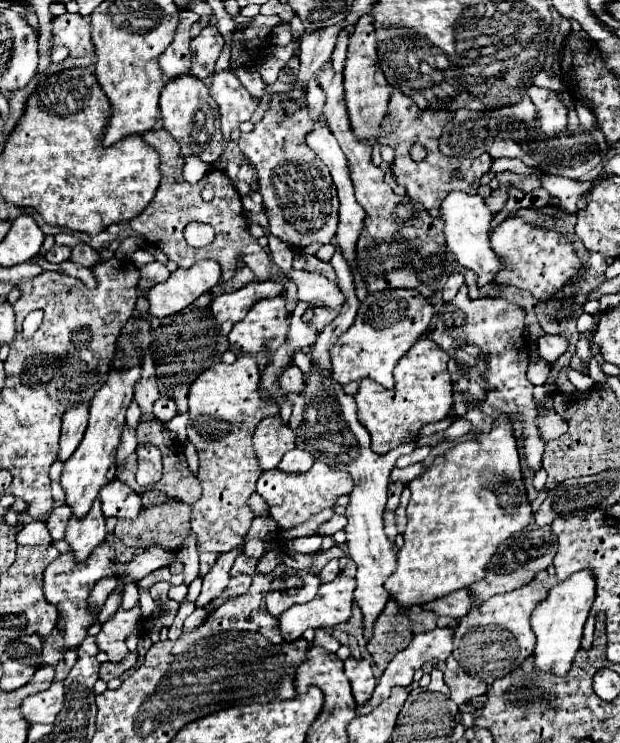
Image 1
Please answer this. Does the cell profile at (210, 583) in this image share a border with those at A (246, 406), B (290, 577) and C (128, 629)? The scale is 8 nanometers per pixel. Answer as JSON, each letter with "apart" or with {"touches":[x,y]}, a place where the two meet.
{"A":{"touches":[231,550]},"B":"apart","C":"apart"}

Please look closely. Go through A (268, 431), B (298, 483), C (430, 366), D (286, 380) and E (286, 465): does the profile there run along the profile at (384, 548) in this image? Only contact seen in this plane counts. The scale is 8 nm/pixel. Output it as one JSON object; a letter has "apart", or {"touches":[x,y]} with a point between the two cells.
{"A":{"touches":[293,431]},"B":{"touches":[339,469]},"C":{"touches":[370,435]},"D":{"touches":[299,393]},"E":{"touches":[307,451]}}

